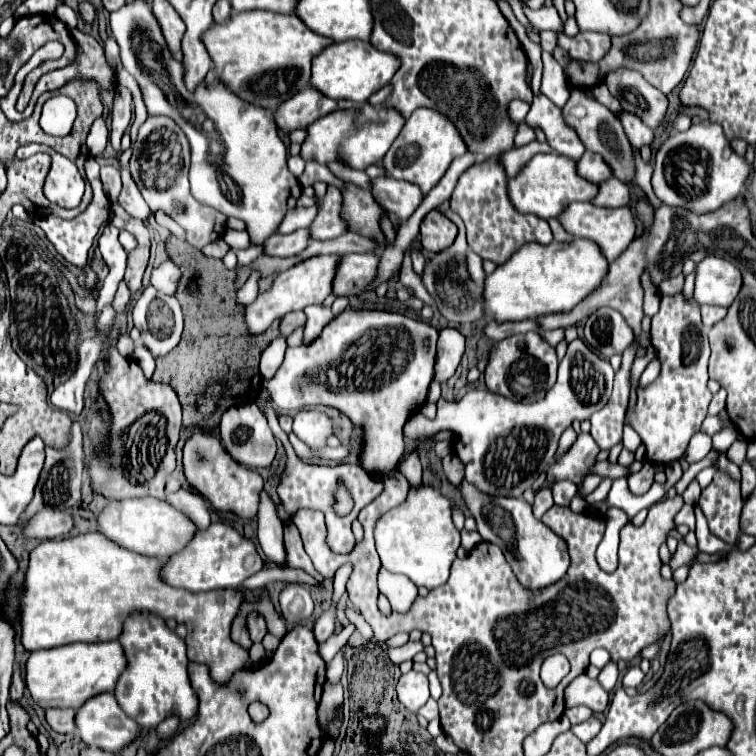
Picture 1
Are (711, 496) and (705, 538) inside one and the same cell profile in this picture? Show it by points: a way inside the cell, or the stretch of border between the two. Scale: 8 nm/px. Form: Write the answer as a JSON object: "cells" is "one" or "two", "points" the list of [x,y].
{"cells":"two","points":[[697,504],[706,516],[710,533],[733,546]]}

